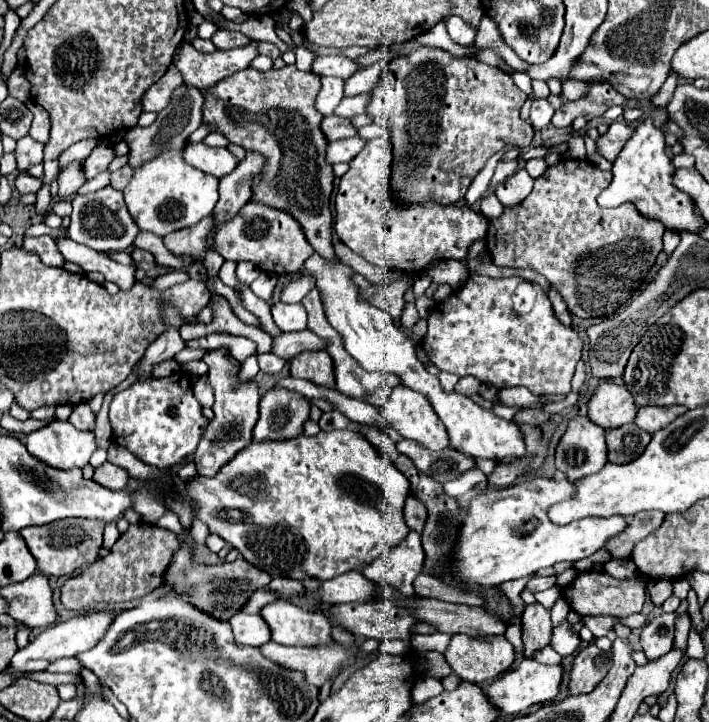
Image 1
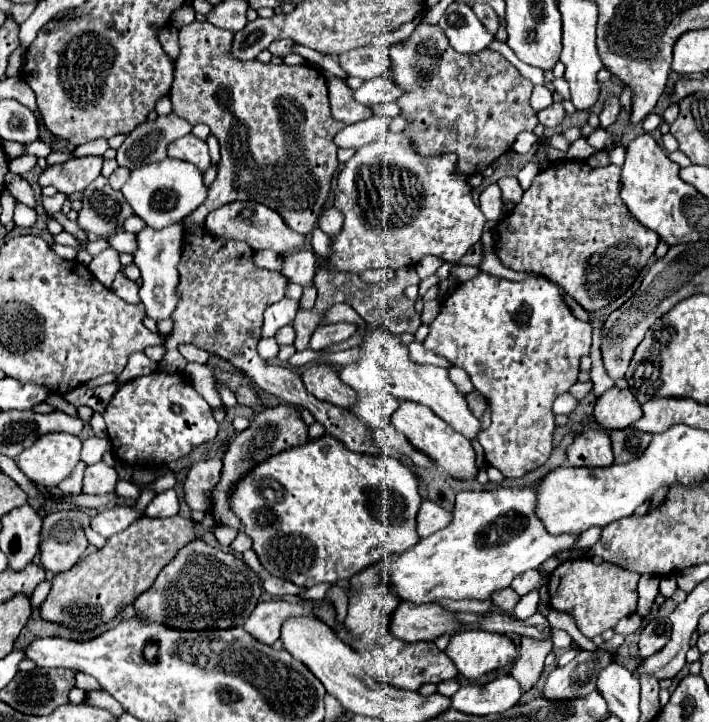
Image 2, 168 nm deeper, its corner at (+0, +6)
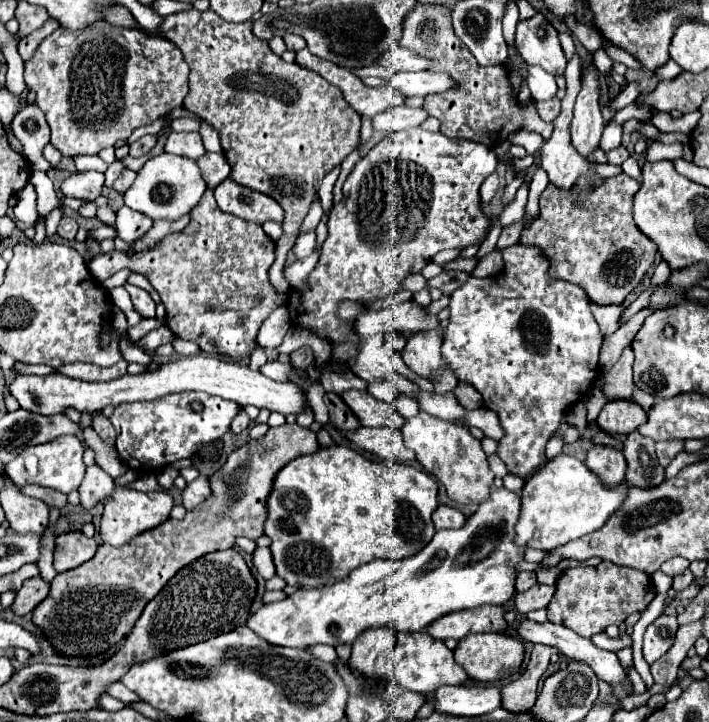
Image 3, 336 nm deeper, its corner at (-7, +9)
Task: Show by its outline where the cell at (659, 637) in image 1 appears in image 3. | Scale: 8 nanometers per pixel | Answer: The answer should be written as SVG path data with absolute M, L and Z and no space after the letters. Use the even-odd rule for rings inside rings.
M661 615L657 617L645 631L643 639L643 657L647 663L657 661L671 649L677 633L677 617L675 615Z

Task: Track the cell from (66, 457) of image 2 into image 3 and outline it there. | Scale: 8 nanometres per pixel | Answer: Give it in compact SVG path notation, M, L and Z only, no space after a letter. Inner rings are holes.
M61 435L49 443L35 445L31 449L25 449L23 453L19 453L11 463L5 465L5 473L7 473L7 477L11 477L15 481L15 485L35 483L35 485L57 489L61 493L69 493L81 485L81 479L85 473L83 451L85 451L85 447L77 435Z

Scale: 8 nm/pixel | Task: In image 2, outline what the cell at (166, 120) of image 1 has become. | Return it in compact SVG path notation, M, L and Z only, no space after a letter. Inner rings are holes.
M176 114L158 116L156 122L140 124L118 150L118 164L130 170L164 160L166 146L192 130L192 124Z

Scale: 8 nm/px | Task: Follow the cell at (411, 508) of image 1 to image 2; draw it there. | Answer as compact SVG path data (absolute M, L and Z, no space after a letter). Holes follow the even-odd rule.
M424 500L418 512L418 534L420 538L426 538L438 530L442 530L444 526L448 526L452 520L452 514L444 508L440 508L438 504Z

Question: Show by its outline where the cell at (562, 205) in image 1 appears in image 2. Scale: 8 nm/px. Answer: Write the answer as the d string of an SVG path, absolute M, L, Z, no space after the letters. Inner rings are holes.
M564 160L542 170L524 192L514 212L502 218L494 232L496 252L504 266L548 278L588 312L596 312L620 298L644 270L660 240L656 232L644 228L638 220L632 220L628 208L620 200L620 168L610 164L594 170L582 160Z

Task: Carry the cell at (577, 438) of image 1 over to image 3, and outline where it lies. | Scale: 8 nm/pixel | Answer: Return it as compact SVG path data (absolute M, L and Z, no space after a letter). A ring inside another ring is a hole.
M593 445L587 451L585 465L599 475L603 485L613 487L625 479L625 457L619 449L607 445Z

